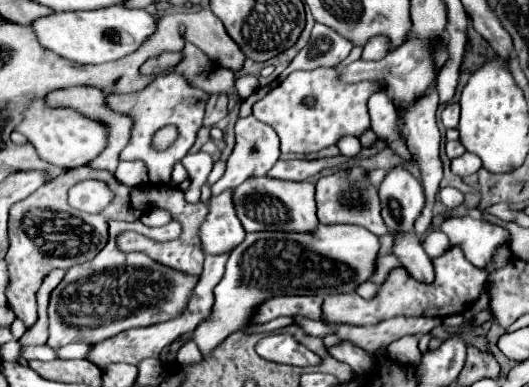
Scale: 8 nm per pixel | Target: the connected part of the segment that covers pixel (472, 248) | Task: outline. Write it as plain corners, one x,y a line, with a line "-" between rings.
449,217
441,223
439,231
449,237
451,245
461,245
465,257
479,267
487,265
491,253
509,237
505,229
477,217

